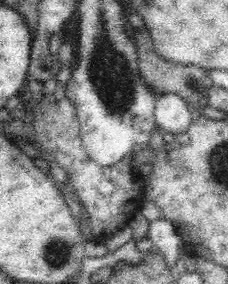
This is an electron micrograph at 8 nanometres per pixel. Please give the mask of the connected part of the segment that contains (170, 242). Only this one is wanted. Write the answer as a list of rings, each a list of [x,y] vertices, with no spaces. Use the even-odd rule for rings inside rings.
[[[164,218],[150,222],[148,238],[151,239],[153,247],[164,255],[168,267],[174,267],[180,257],[178,245],[181,242],[175,224]]]

